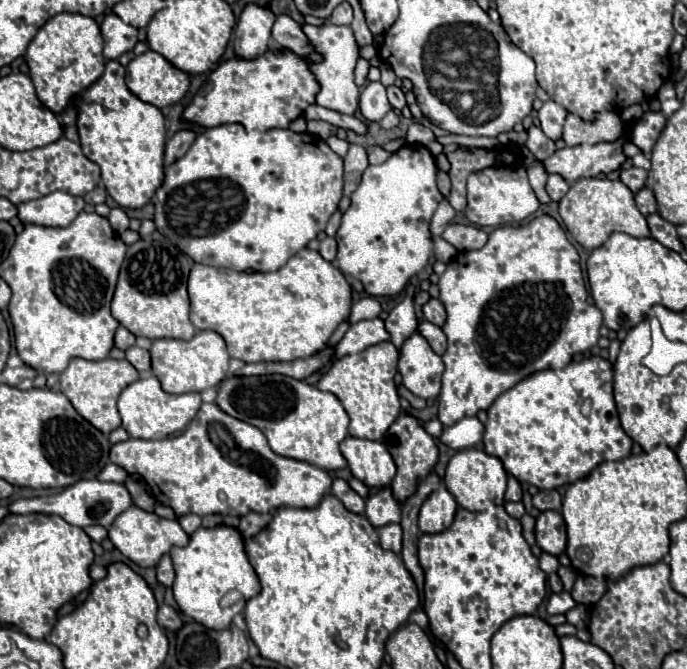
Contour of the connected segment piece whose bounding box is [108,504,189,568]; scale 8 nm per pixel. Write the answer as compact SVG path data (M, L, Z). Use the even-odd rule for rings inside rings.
M132 504L128 510L124 510L108 528L108 538L112 544L132 562L136 562L142 568L156 566L162 554L167 554L173 546L186 546L189 542L189 535L184 532L175 520L168 520L156 516L154 512L146 512Z

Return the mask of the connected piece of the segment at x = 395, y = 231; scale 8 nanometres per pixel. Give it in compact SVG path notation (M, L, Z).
M402 146L394 152L384 164L368 166L362 174L362 182L352 194L352 204L342 216L342 226L336 234L338 242L338 258L336 266L364 284L364 290L370 296L394 296L402 292L408 280L420 272L430 254L432 254L432 234L430 234L430 218L442 200L442 194L436 188L436 162L432 154L420 146Z

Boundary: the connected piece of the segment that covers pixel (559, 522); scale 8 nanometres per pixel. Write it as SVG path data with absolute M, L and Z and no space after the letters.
M550 510L550 512L542 512L536 520L536 542L538 546L552 554L552 556L560 556L566 550L566 524L560 512Z

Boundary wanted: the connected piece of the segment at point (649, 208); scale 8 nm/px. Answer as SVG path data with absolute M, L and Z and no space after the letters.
M642 188L642 190L636 194L636 206L638 206L638 210L640 210L644 216L650 216L650 214L654 214L654 212L658 210L656 198L654 198L654 194L650 192L650 188Z

